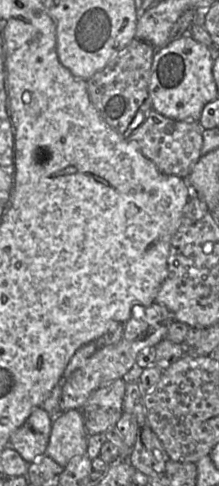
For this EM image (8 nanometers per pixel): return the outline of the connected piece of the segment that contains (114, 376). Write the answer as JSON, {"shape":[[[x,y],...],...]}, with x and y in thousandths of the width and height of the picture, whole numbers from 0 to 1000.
{"shape":[[[616,628],[594,654],[566,665],[557,698],[516,710],[479,710],[406,735],[288,788],[274,819],[279,848],[361,842],[393,831],[411,813],[457,796],[562,778],[607,757],[630,728],[667,714],[717,710],[758,695],[772,669],[799,660],[785,644],[744,628]]]}

